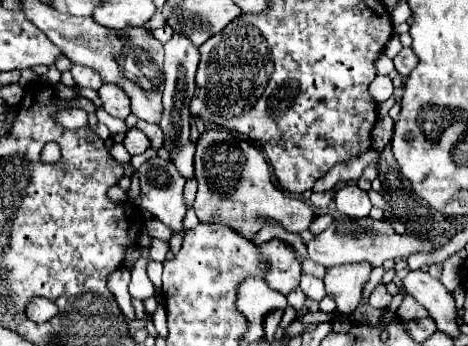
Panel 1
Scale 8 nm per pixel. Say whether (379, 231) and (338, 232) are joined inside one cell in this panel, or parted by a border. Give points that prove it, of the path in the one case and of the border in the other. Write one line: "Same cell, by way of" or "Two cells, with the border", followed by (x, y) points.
Same cell, by way of (359, 229)

